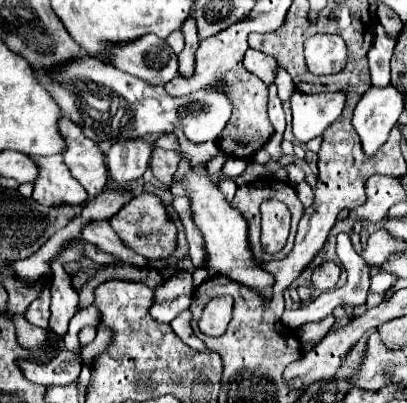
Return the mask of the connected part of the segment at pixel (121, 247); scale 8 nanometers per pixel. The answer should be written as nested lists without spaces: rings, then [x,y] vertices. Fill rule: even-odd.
[[[109,221],[103,223],[87,223],[87,227],[83,227],[83,239],[87,243],[97,245],[101,251],[107,251],[109,255],[115,255],[117,261],[139,267],[139,269],[149,269],[149,259],[145,259],[143,255],[135,253],[133,249],[129,249],[113,231],[113,227],[109,225]]]

